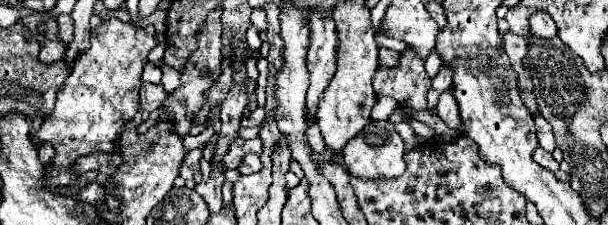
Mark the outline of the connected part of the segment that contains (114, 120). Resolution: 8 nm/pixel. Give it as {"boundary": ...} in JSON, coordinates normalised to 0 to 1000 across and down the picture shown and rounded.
{"boundary":[[[191,76],[168,93],[151,129],[148,191],[148,218],[135,227],[122,262],[118,316],[95,404],[89,502],[56,591],[59,644],[86,636],[92,662],[86,707],[89,742],[76,742],[82,831],[122,822],[125,778],[115,760],[122,707],[148,689],[151,671],[188,671],[188,627],[194,618],[204,547],[211,547],[230,484],[227,404],[234,387],[234,316],[243,271],[243,236],[260,200],[253,111],[220,120]]]}

